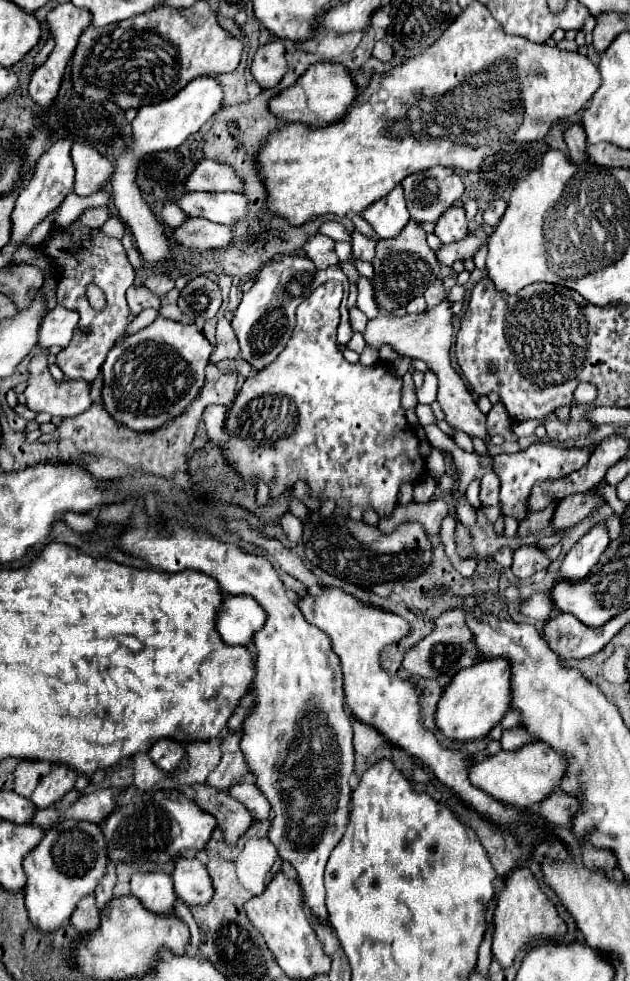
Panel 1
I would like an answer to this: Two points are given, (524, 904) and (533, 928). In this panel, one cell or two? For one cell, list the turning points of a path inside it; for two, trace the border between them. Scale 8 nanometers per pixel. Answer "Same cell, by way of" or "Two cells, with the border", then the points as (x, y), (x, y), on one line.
Same cell, by way of (534, 920)

